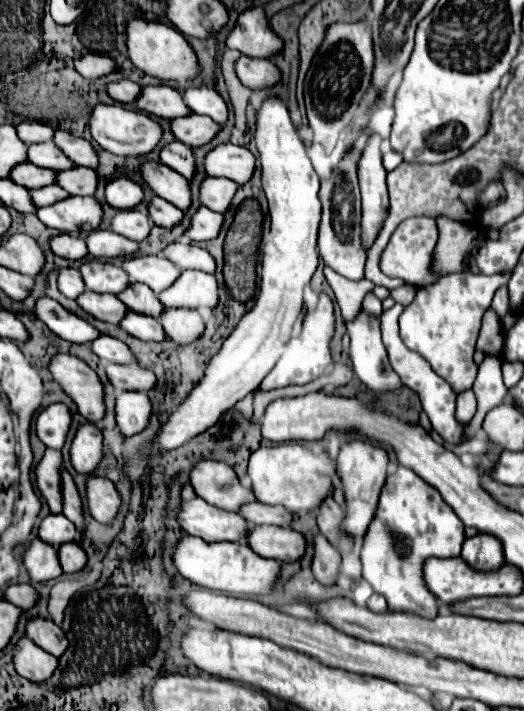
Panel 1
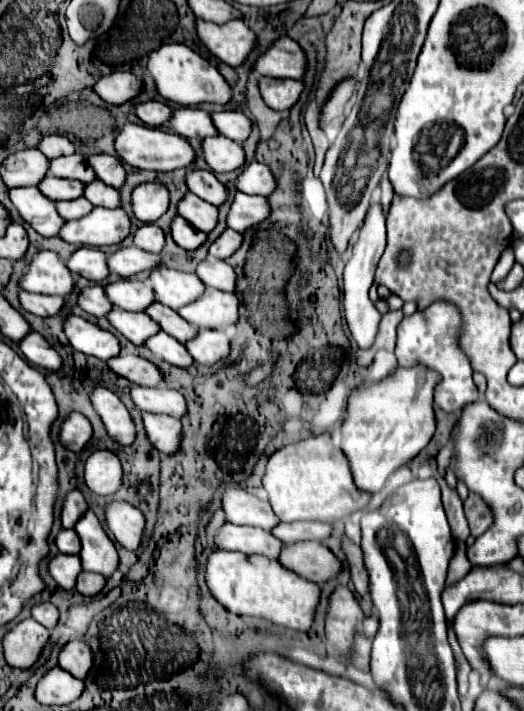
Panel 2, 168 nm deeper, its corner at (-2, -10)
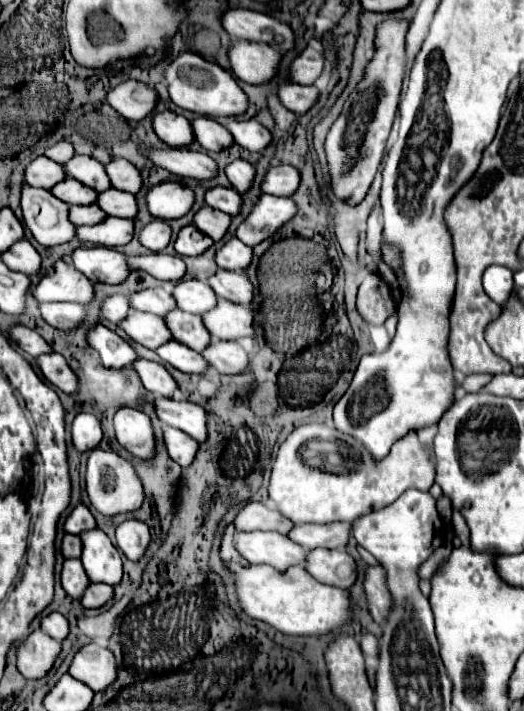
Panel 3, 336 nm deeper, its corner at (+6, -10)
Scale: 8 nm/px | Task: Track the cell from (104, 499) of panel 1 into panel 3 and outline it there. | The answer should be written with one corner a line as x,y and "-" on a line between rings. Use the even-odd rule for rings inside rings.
127,519
121,525
117,525
115,537
117,537
119,549
131,561
141,559
141,555
145,553
147,545
149,545
149,539
151,539
149,527
143,521
137,521
137,519

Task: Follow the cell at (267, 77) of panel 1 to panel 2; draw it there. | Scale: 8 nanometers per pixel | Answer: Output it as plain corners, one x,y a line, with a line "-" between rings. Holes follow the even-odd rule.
263,77
259,81
265,103
275,111
289,111
303,93
303,81

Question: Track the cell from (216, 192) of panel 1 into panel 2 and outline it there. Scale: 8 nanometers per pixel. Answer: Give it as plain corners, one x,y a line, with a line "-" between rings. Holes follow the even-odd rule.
237,191
227,217
227,225
237,233
245,233
247,229
257,227
261,221
265,221
269,213
271,207
267,197
257,197
257,195
247,195

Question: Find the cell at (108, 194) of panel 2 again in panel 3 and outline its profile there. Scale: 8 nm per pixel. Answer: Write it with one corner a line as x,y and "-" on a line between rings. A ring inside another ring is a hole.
107,189
107,191
99,193
95,203
97,203
107,215
113,215
113,217
133,219
133,217
137,215
135,197
133,197
131,193
119,191
119,189

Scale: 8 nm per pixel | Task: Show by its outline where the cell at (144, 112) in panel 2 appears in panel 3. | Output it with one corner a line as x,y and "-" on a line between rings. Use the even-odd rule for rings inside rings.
171,111
153,113
153,131
169,147
175,147
175,145
185,147
193,141
193,131
189,127
189,121
177,113
171,113

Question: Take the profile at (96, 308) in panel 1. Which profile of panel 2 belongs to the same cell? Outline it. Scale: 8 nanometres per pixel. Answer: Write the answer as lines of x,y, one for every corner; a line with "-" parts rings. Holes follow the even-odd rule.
115,307
107,317
111,325
119,333
123,333
133,345
145,345
145,339
153,337
155,331
161,329
157,327
157,321
153,321
145,313
131,313
131,311
121,311

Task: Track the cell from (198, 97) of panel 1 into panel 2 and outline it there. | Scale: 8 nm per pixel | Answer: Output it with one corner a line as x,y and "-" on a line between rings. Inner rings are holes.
221,111
221,113
211,113
215,127
221,131
221,135
233,139
235,143
245,143
247,137
251,135
251,119
245,117
239,111

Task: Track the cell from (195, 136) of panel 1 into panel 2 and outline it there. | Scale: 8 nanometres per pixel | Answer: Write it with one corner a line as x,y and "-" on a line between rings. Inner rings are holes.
217,135
203,141
205,161
215,173
233,173
245,165
245,151
235,141

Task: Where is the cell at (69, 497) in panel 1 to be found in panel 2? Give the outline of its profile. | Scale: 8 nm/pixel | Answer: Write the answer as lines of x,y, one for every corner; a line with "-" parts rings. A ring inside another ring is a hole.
87,511
75,525
77,535
81,537
81,561
85,571
101,573
103,577
111,577
117,571
119,555
113,541
107,537
99,519
93,511

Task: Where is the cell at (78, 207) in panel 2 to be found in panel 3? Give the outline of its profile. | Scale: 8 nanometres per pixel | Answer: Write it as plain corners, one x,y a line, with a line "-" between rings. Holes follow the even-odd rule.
71,205
69,207
69,221
77,227
101,223
101,219
105,219
105,217
107,215
97,205

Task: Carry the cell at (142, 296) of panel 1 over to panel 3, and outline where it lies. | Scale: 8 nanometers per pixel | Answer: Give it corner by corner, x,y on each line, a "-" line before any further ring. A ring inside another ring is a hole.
171,309
163,317
163,321
165,321
167,329
171,331
173,339
191,347
193,351
203,351
209,345
209,331
205,331
201,317

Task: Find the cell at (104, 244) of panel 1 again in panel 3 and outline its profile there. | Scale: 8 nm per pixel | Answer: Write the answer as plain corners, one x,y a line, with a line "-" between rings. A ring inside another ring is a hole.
149,253
149,255
135,255
127,259
127,267
131,271
147,271
155,279
163,281
179,281
185,275
185,263
181,257
165,255
165,253

